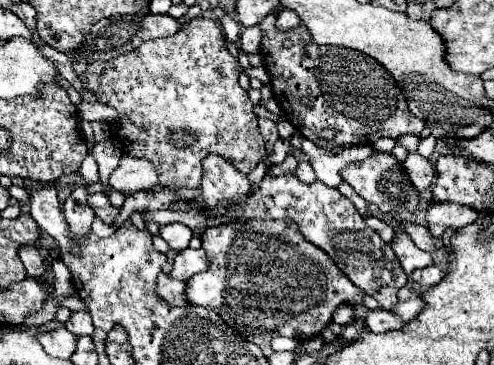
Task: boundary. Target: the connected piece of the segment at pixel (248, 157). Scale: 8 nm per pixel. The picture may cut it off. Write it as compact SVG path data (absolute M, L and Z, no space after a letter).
M203 17L187 21L185 29L177 31L171 37L153 39L143 43L139 49L119 55L105 63L91 63L83 85L97 95L105 105L121 111L121 141L123 147L133 151L137 157L145 157L157 163L161 185L169 189L195 189L202 178L202 161L209 153L221 153L227 159L233 159L233 165L249 173L255 169L257 161L265 157L263 137L257 127L257 115L253 113L253 103L237 83L241 73L239 61L227 51L223 31L219 23Z

